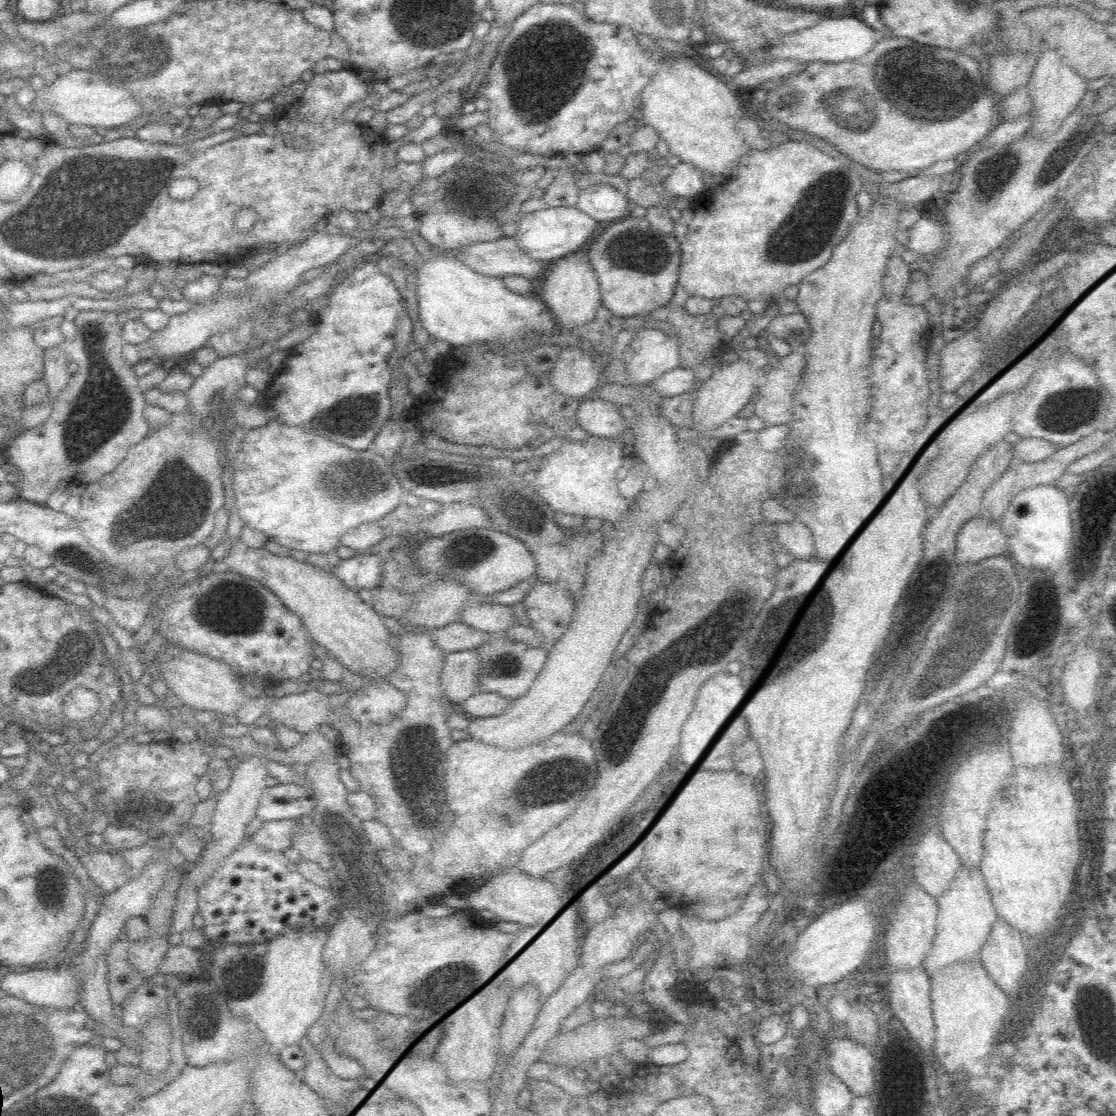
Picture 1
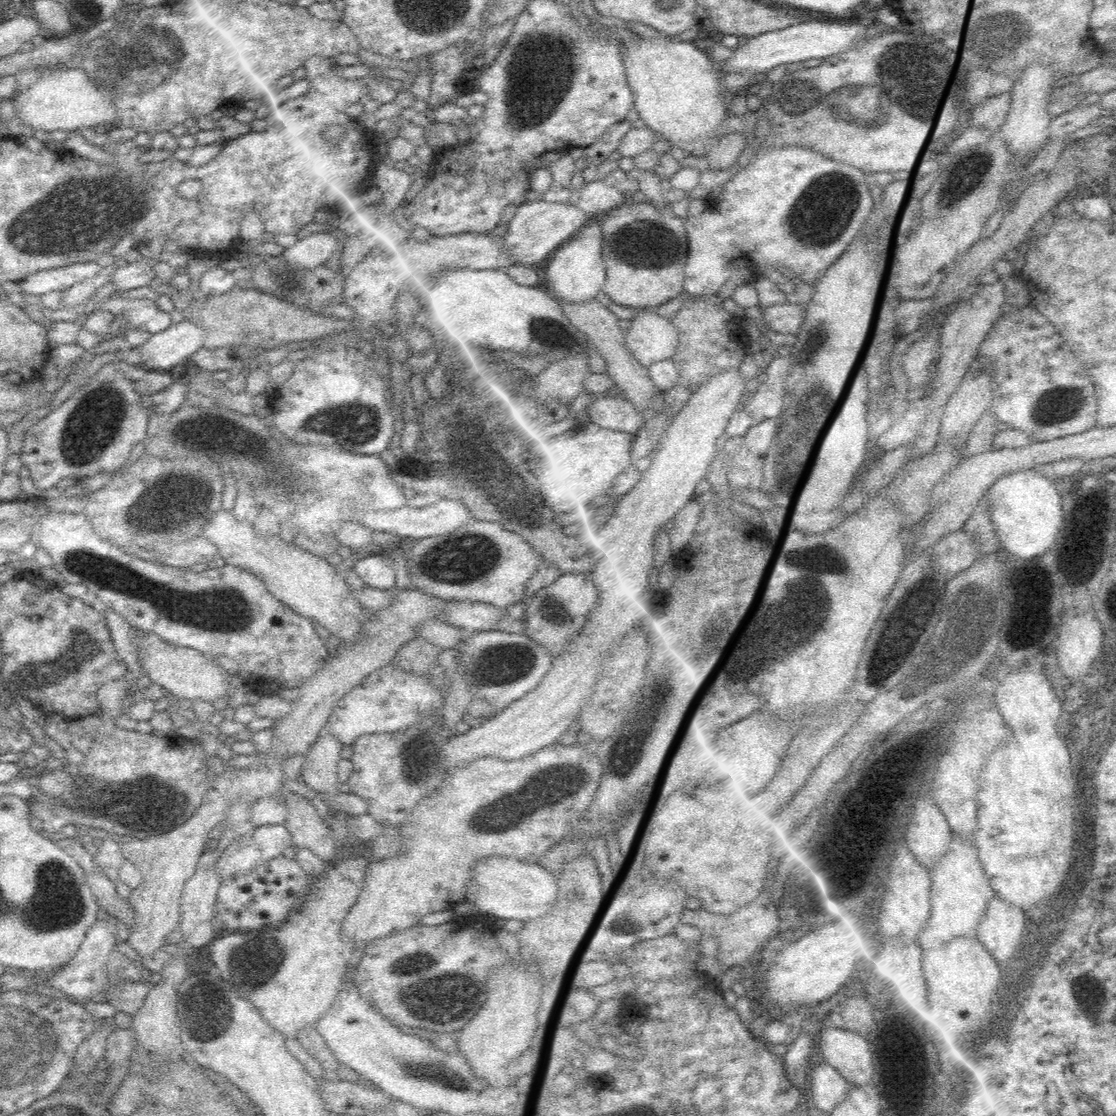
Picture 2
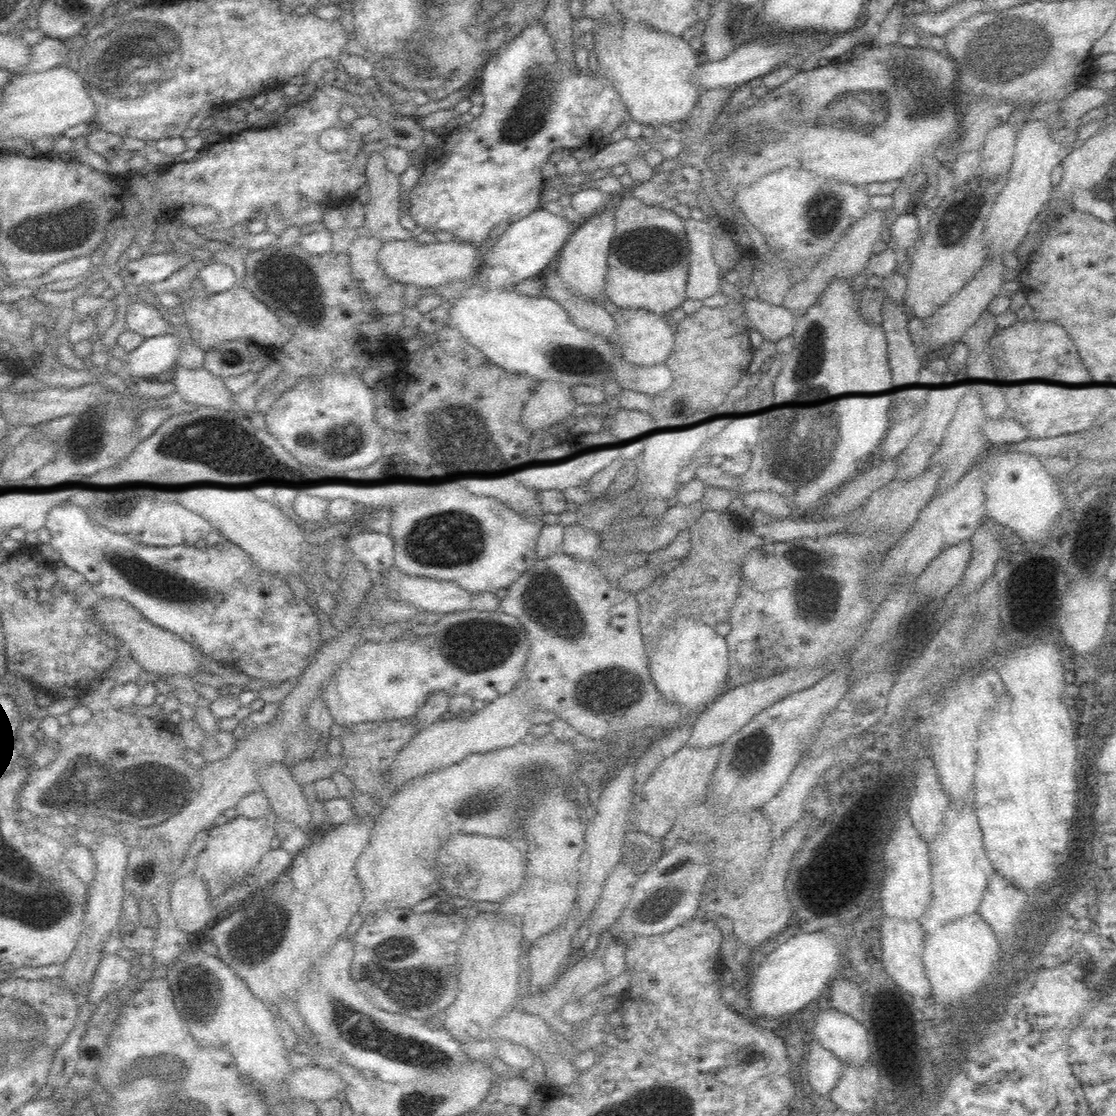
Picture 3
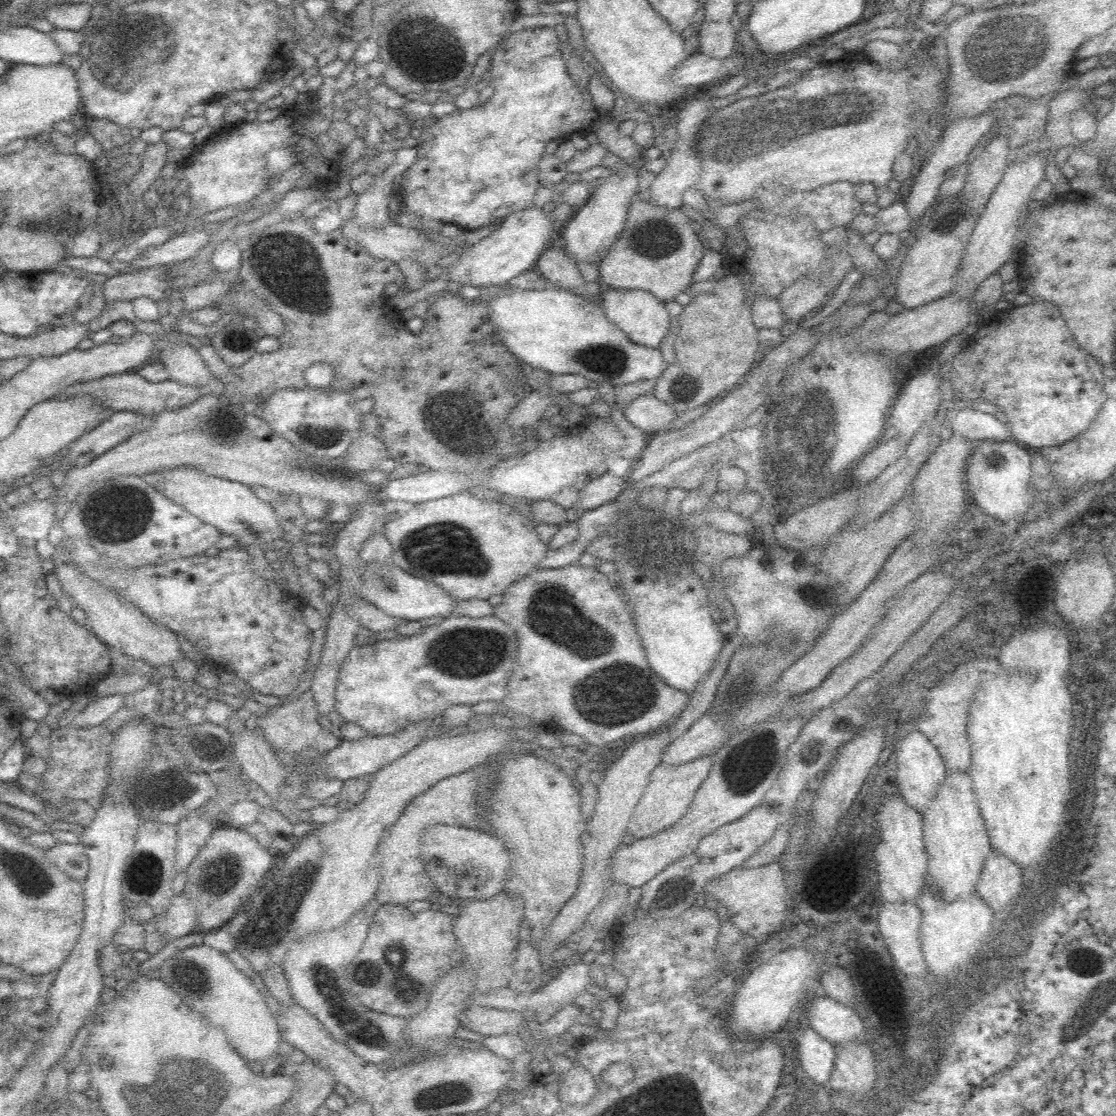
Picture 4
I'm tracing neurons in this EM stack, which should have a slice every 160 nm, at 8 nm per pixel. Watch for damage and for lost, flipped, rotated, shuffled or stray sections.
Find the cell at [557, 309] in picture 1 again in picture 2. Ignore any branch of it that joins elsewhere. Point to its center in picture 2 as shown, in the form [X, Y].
[576, 273]

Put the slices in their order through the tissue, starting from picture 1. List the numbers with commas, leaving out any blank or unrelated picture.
1, 2, 3, 4

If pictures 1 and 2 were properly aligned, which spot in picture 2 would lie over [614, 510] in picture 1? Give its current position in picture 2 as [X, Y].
[613, 505]

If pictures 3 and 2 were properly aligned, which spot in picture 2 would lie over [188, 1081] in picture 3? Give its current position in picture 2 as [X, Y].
[194, 1088]

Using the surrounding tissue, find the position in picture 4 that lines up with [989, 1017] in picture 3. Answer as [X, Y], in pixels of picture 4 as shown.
[989, 1018]

